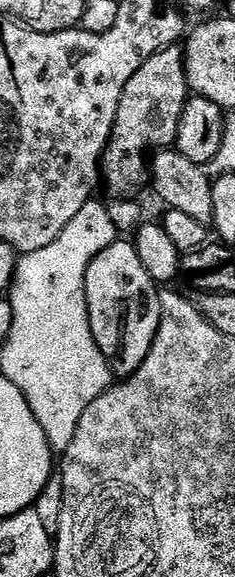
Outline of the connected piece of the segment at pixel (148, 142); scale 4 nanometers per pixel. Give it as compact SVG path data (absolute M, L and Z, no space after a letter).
M180 45L168 46L127 80L123 96L119 100L119 112L115 116L113 131L101 158L101 182L103 190L117 200L129 200L141 189L146 189L151 178L151 152L174 145L179 136L179 124L183 120L185 105L191 91L185 71L185 51Z

